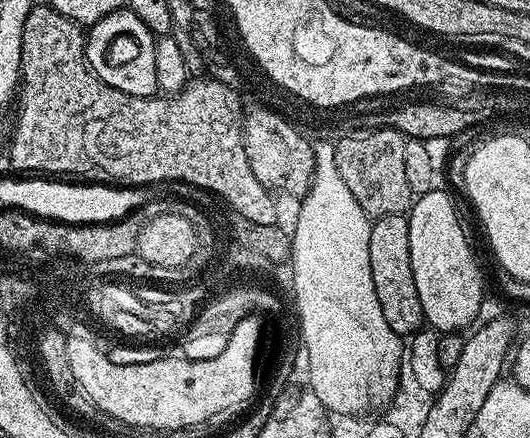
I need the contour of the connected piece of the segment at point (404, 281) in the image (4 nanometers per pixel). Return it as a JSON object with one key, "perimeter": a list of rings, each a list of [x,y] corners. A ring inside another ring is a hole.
{"perimeter":[[[383,215],[370,229],[370,277],[374,277],[374,293],[378,293],[378,305],[386,316],[386,325],[401,337],[416,334],[425,326],[422,301],[418,297],[418,285],[414,285],[414,269],[410,265],[410,225],[407,215]]]}

